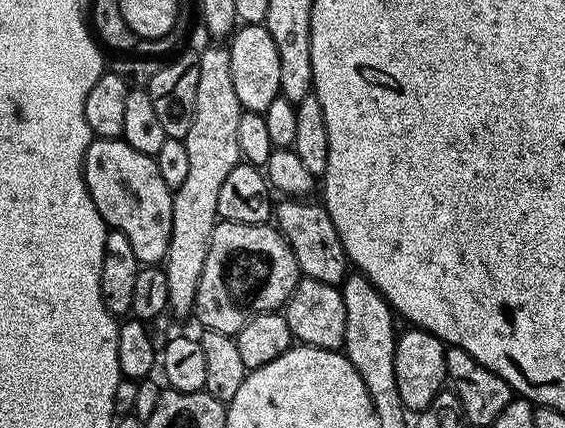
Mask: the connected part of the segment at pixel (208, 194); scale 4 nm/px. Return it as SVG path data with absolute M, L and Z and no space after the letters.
M211 45L215 46L198 55L197 104L193 124L185 139L189 148L189 172L185 175L185 184L173 192L173 224L167 257L161 266L168 280L168 307L175 316L190 315L194 311L201 272L205 272L205 256L209 256L211 233L216 222L220 221L217 196L221 193L221 183L241 162L237 148L237 120L241 120L244 109L233 88L231 52L226 45Z

